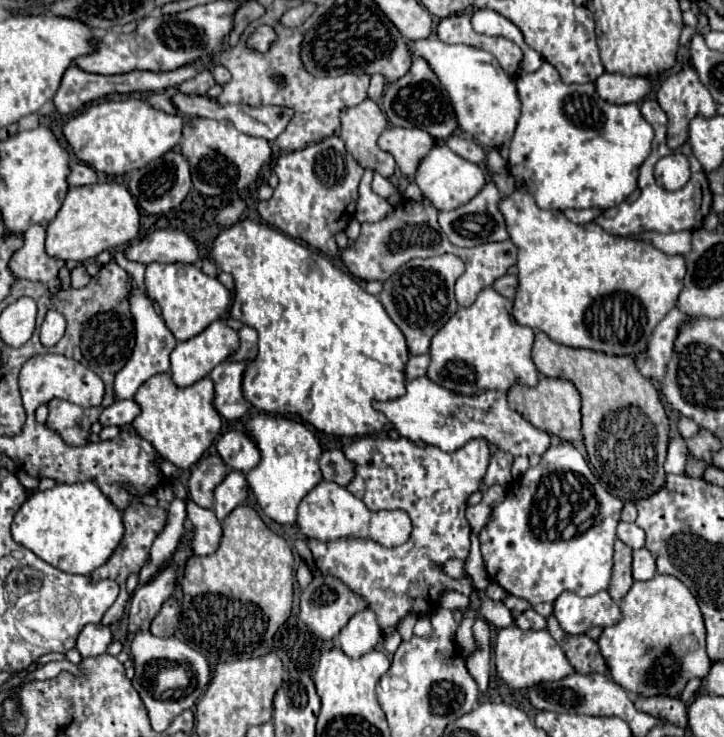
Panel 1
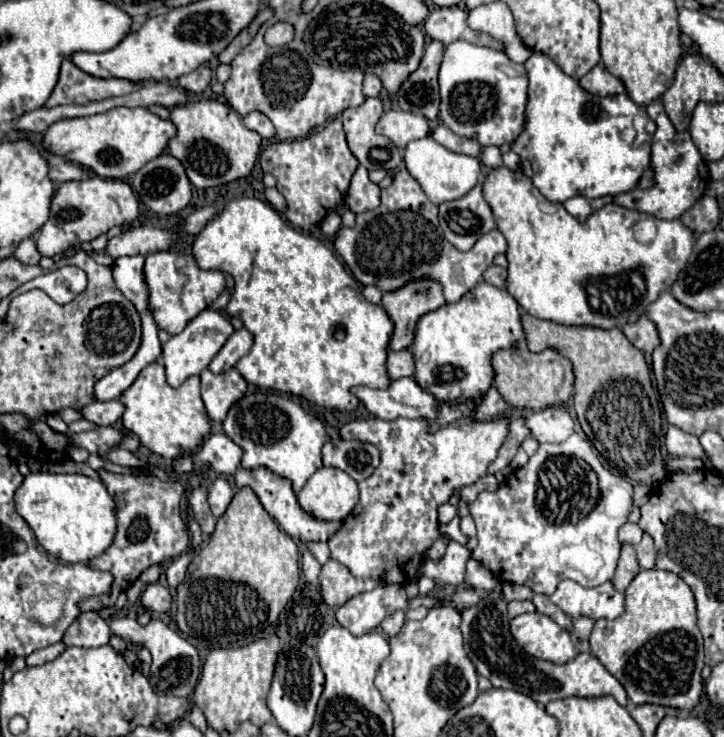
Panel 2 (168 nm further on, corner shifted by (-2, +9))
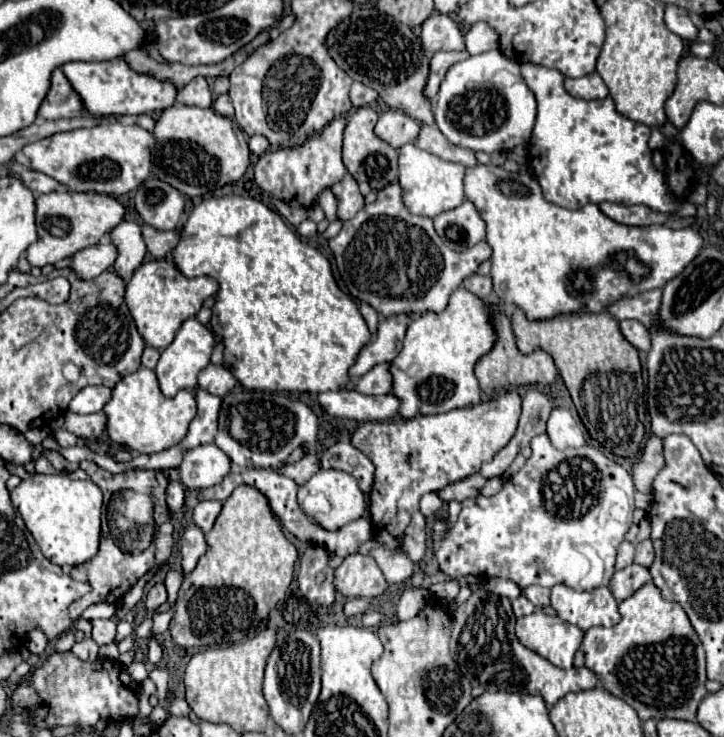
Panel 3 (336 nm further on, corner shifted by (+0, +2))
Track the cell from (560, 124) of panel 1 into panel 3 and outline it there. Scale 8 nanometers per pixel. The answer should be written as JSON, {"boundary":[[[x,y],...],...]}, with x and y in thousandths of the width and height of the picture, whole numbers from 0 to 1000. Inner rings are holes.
{"boundary":[[[721,85],[718,94],[724,110],[738,123],[743,137],[740,170],[732,189],[732,221],[738,224],[738,240],[760,275],[768,275],[782,284],[801,284],[809,275],[826,278],[831,273],[848,273],[865,278],[892,278],[912,289],[928,289],[945,275],[942,270],[931,270],[917,237],[909,235],[901,224],[895,202],[898,172],[876,167],[867,159],[856,156],[843,132],[820,137],[790,132],[779,121],[779,102],[768,94],[757,94],[738,85]]]}

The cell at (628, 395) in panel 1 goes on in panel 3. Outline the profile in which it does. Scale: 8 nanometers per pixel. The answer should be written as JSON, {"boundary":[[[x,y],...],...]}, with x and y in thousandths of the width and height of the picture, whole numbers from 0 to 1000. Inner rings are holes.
{"boundary":[[[713,419],[707,446],[721,479],[735,479],[746,471],[762,482],[815,593],[848,617],[876,620],[890,593],[890,517],[881,476],[859,457],[854,436],[840,422],[729,436],[721,419]]]}

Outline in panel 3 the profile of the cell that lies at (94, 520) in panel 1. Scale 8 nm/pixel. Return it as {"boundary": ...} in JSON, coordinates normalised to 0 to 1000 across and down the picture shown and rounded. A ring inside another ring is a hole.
{"boundary":[[[88,642],[55,645],[33,650],[22,664],[14,666],[19,691],[30,699],[47,734],[58,750],[77,767],[102,769],[119,764],[135,748],[138,734],[138,696],[141,696],[141,666],[124,650],[102,653]]]}

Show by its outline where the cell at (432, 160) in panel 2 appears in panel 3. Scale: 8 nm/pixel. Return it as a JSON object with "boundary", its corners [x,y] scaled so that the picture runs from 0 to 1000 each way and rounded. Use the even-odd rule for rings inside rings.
{"boundary":[[[564,194],[552,202],[552,218],[550,218],[550,243],[555,254],[555,273],[561,284],[572,292],[583,294],[602,294],[605,289],[622,286],[641,273],[641,227],[635,221],[613,218],[586,202],[577,202],[572,194]]]}

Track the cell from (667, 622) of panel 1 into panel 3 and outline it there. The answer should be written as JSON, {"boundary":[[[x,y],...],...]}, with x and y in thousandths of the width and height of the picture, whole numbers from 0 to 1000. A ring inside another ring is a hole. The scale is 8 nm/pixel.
{"boundary":[[[892,791],[884,796],[873,810],[862,813],[854,824],[856,829],[856,845],[837,853],[837,851],[815,851],[809,856],[804,883],[809,891],[809,905],[823,913],[829,929],[848,940],[851,946],[859,946],[870,959],[878,962],[881,973],[887,978],[892,976],[945,976],[959,978],[967,951],[975,946],[975,910],[972,910],[972,883],[964,862],[959,859],[959,851],[953,848],[945,826],[931,818],[914,813],[909,796],[903,791]]]}

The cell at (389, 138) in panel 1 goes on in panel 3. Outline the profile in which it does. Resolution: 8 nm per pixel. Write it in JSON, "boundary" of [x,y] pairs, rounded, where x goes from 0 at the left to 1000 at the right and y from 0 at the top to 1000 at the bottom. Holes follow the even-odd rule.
{"boundary":[[[552,148],[530,151],[517,172],[517,180],[544,202],[552,202],[561,194],[572,194],[577,178],[580,178],[580,167],[566,156],[555,153]]]}

